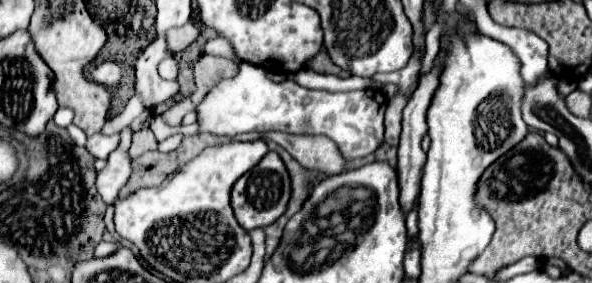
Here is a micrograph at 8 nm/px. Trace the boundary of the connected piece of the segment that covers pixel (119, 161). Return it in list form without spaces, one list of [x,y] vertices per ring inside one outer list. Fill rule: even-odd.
[[[131,126],[121,130],[119,146],[109,154],[107,166],[97,174],[97,190],[105,204],[113,204],[113,200],[117,200],[121,188],[129,182],[129,176],[133,172],[133,166],[131,166],[133,160],[129,156],[131,136],[133,136]]]

